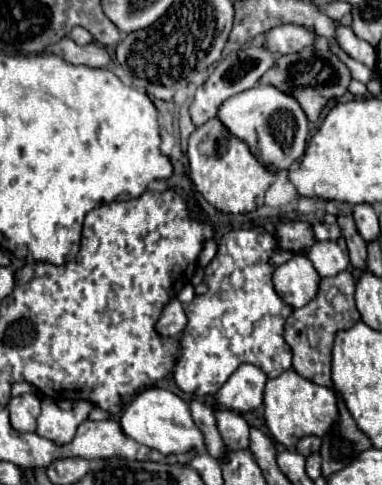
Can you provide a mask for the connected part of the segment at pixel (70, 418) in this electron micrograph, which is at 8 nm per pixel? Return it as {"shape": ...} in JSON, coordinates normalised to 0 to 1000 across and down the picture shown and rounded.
{"shape":[[[107,825],[107,858],[97,862],[97,895],[144,911],[175,915],[191,907],[202,878],[223,866],[223,829],[202,829],[191,845],[160,845],[144,825]]]}

